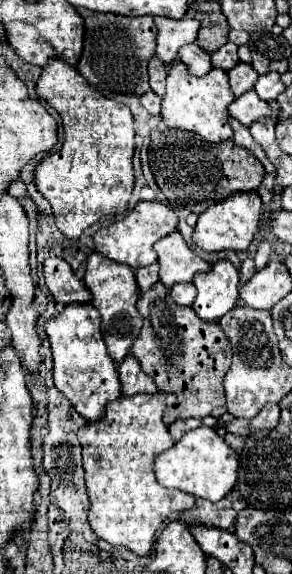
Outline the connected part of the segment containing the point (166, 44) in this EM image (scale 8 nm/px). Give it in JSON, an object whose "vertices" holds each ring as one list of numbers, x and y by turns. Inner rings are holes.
{"vertices":[[154,18,154,24,158,28,158,48,156,56,164,64,172,64,176,60,178,50,184,44,196,42,196,34,200,28,200,22,192,18,180,18,180,20,170,20,170,18]]}

